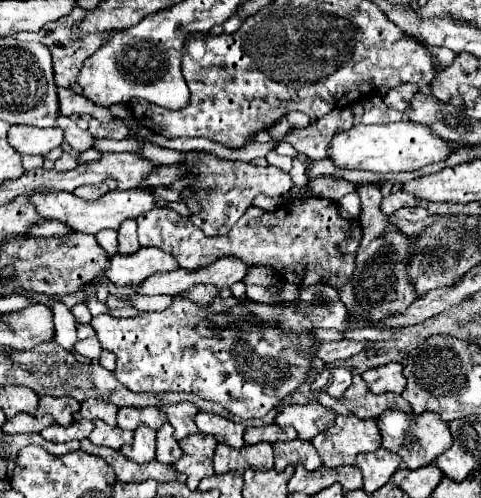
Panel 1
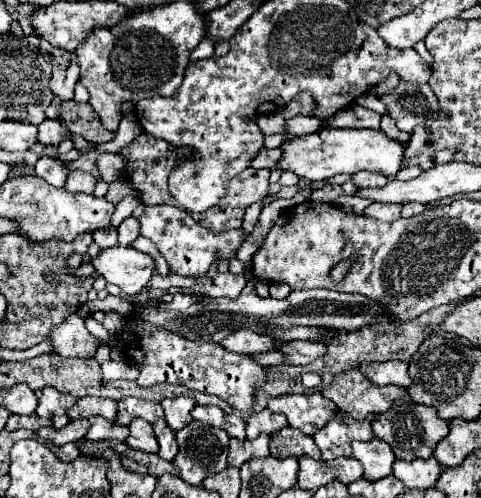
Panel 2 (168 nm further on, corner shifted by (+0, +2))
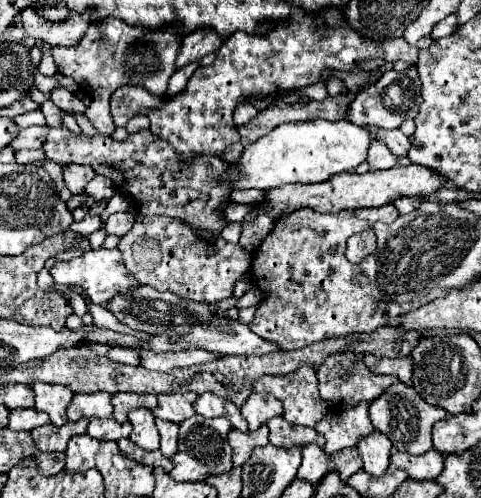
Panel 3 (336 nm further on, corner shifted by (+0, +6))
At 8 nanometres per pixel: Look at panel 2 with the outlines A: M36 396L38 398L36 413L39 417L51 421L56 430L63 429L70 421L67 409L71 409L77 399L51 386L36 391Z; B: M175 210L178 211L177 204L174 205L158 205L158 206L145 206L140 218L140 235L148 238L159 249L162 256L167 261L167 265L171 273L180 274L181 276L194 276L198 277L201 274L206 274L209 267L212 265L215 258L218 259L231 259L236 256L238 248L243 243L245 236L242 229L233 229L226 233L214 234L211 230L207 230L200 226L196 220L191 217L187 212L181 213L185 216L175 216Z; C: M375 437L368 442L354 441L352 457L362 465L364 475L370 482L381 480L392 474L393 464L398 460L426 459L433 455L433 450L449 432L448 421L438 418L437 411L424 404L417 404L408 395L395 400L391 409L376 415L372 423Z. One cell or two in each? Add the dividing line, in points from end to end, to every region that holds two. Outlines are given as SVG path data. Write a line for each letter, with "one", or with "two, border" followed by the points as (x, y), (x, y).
A: one
B: one
C: two, border (375, 436), (378, 436), (390, 447), (396, 458)

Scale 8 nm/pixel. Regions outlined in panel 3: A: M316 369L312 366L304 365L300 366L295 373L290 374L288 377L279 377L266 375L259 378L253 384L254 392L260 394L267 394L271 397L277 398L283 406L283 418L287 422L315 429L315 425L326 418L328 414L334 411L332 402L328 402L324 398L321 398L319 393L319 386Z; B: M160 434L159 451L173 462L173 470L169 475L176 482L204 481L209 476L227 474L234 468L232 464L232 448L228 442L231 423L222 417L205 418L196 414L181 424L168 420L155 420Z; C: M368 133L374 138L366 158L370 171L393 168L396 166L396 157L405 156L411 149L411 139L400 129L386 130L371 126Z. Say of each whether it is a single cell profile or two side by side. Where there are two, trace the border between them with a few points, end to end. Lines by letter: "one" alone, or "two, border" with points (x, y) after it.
A: one
B: two, border (178, 425), (177, 449), (171, 458)
C: two, border (374, 139), (381, 141), (396, 156)

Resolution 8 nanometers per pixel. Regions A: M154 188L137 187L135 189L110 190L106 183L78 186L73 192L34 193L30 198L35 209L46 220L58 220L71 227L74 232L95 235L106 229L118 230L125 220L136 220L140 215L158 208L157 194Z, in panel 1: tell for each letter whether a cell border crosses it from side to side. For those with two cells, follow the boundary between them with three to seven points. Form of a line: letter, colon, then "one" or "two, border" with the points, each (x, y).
A: two, border (110, 190), (97, 199), (91, 200), (83, 199), (72, 193)

